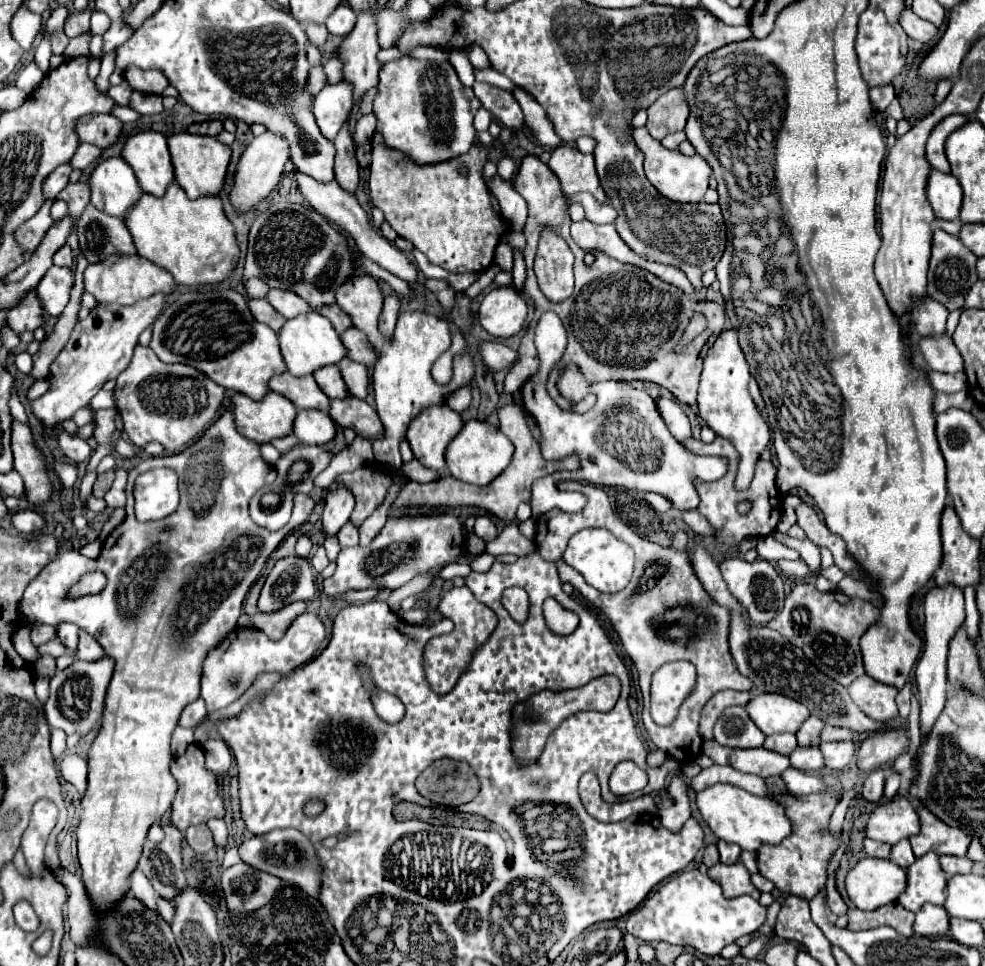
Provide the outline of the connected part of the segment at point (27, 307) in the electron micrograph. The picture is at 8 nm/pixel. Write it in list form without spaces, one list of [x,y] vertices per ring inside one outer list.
[[[35,291],[29,293],[27,297],[23,297],[23,301],[19,301],[19,305],[15,305],[9,311],[9,327],[15,333],[21,333],[25,329],[35,331],[37,327],[41,327],[45,321],[43,317],[43,305],[39,305],[39,297],[35,297]]]

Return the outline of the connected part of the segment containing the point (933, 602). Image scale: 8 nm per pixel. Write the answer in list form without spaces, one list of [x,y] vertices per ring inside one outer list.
[[[935,587],[933,591],[927,593],[925,597],[925,647],[923,655],[917,661],[915,667],[915,685],[919,693],[919,703],[921,703],[921,733],[927,735],[927,731],[933,727],[937,721],[939,713],[943,711],[945,705],[945,689],[947,689],[947,647],[949,641],[953,639],[955,631],[963,625],[965,621],[965,609],[963,609],[963,591],[951,587],[939,589]]]

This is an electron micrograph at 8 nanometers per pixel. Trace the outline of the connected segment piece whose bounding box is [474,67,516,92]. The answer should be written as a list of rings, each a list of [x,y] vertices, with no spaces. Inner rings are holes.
[[[491,67],[482,70],[474,68],[474,71],[475,80],[477,82],[485,82],[511,92],[516,88],[510,79],[508,79],[505,75],[498,73]]]

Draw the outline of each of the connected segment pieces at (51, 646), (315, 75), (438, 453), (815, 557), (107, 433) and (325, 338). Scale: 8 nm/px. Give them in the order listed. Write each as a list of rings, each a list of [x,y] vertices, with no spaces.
[[[55,639],[55,641],[49,641],[49,643],[41,645],[41,647],[39,647],[39,653],[41,653],[41,655],[49,653],[49,655],[53,655],[53,657],[61,657],[63,653],[67,653],[67,647],[65,647],[59,639]]]
[[[321,63],[319,65],[311,65],[309,75],[307,75],[307,87],[305,87],[305,91],[311,97],[315,97],[315,93],[319,93],[325,85],[329,85],[329,83],[327,83],[327,75],[323,71],[323,65]]]
[[[447,403],[431,405],[431,409],[423,409],[419,417],[411,419],[407,441],[411,451],[419,463],[429,469],[443,471],[445,469],[445,449],[449,441],[461,431],[463,419],[455,413]]]
[[[775,531],[775,533],[773,533],[773,537],[775,537],[775,541],[783,543],[785,547],[799,551],[799,553],[801,553],[801,559],[809,565],[809,569],[811,569],[815,575],[821,571],[819,549],[817,549],[817,545],[815,545],[813,541],[809,541],[809,539],[793,539],[793,537],[783,535],[783,533],[779,533],[779,531]]]
[[[99,409],[95,415],[95,423],[97,429],[93,433],[95,441],[97,441],[97,451],[93,453],[93,457],[87,463],[87,471],[93,471],[99,461],[111,453],[111,441],[113,441],[113,431],[115,431],[115,409]]]
[[[309,311],[305,315],[289,319],[279,333],[279,345],[281,345],[281,353],[285,357],[285,363],[287,363],[287,371],[295,377],[311,375],[313,371],[317,371],[321,367],[335,365],[347,353],[345,345],[341,343],[341,337],[333,329],[331,321],[317,311]]]

